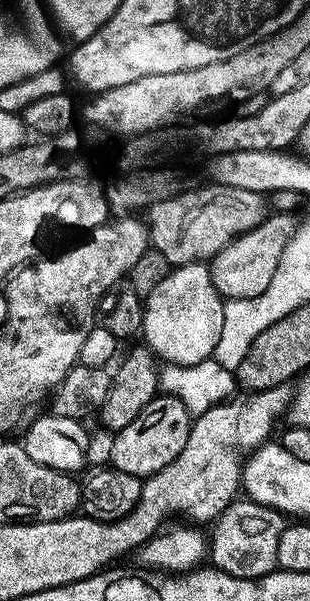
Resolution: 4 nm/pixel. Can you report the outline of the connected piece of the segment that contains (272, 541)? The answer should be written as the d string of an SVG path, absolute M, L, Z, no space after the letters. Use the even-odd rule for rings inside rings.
M238 499L221 512L212 526L213 537L207 541L207 557L212 568L242 579L260 579L277 569L279 535L283 535L286 518L276 509L248 499Z

